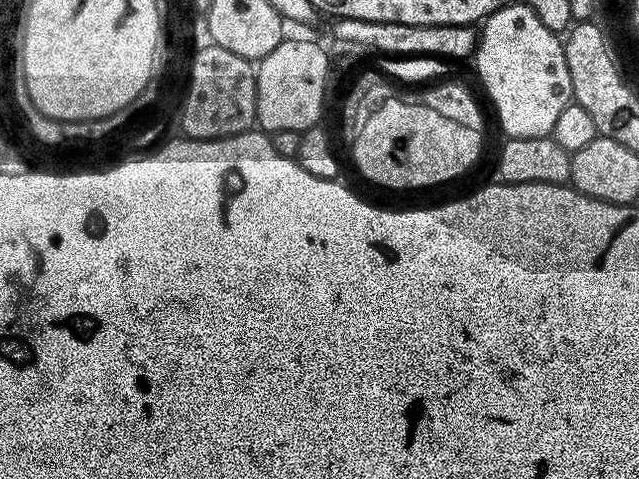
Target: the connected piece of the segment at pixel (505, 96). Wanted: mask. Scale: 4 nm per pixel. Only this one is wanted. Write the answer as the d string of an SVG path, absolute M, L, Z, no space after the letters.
M509 2L504 8L500 8L488 19L483 21L479 29L479 43L476 45L474 61L476 60L476 72L496 107L496 116L500 119L500 128L505 137L511 138L538 138L539 136L551 136L554 130L554 122L566 110L568 104L573 103L573 94L570 78L570 70L567 69L564 57L564 46L561 37L551 32L538 19L538 14L530 10L527 2Z

